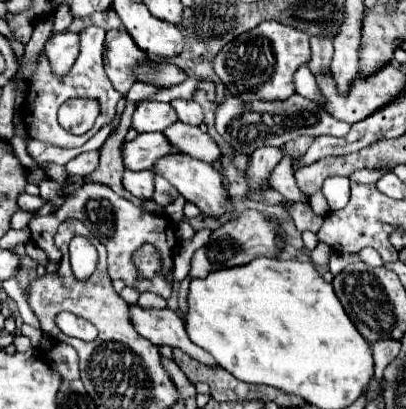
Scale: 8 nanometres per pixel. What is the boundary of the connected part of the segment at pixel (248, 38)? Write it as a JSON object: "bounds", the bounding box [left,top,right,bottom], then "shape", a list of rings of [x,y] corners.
{"bounds":[214,21,310,101],"shape":[[[264,21],[256,29],[242,33],[216,55],[214,73],[226,89],[242,101],[284,101],[296,93],[294,73],[310,61],[310,43],[306,33],[288,25]]]}

